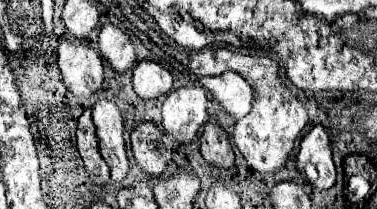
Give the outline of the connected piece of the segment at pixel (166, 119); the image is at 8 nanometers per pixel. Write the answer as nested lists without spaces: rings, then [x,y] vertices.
[[[183,86],[169,92],[163,102],[163,130],[177,142],[189,144],[205,124],[207,96],[201,86]]]

